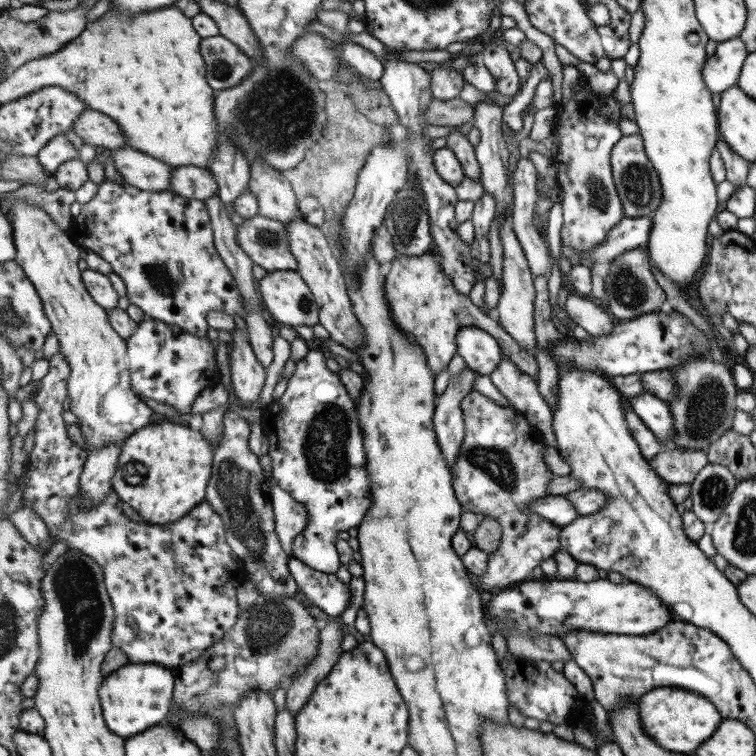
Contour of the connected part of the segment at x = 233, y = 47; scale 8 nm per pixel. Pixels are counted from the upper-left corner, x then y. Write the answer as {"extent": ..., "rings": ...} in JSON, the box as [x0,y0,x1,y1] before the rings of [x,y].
{"extent":[202,34,254,91],"rings":[[[221,34],[202,38],[208,64],[207,78],[217,91],[239,86],[254,71],[254,62],[234,42]]]}

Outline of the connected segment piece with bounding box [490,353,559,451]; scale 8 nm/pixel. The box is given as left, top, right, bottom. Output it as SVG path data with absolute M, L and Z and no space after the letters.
M505 353L502 354L502 359L499 368L490 375L492 383L508 398L513 407L530 419L546 443L559 451L559 442L555 436L554 409L541 394L537 381L519 370L519 366L515 366Z

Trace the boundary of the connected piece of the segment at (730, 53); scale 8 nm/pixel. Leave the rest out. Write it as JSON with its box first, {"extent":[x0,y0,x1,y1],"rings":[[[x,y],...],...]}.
{"extent":[704,37,748,94],"rings":[[[739,37],[719,43],[717,52],[706,60],[704,66],[704,77],[712,93],[720,94],[737,84],[748,55],[746,44]]]}

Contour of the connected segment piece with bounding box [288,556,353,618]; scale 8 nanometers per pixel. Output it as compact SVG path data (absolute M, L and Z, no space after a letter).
M292 556L288 559L288 567L292 572L301 594L307 600L321 608L330 617L343 616L353 600L353 592L349 584L343 584L335 574L327 574L315 570L306 562Z

